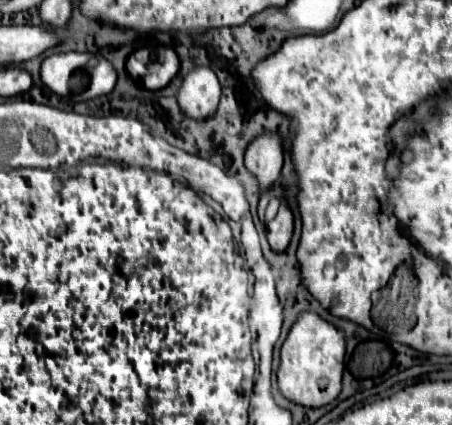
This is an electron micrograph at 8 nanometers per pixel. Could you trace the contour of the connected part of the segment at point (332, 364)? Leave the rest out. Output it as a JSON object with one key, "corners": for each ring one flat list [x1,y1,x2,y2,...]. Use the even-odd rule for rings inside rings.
{"corners":[[304,312,292,326,280,350,280,366,276,370,276,380,282,396,306,408,320,408,336,400,342,384,344,354,346,354,344,334,330,322,324,322,318,314]]}

